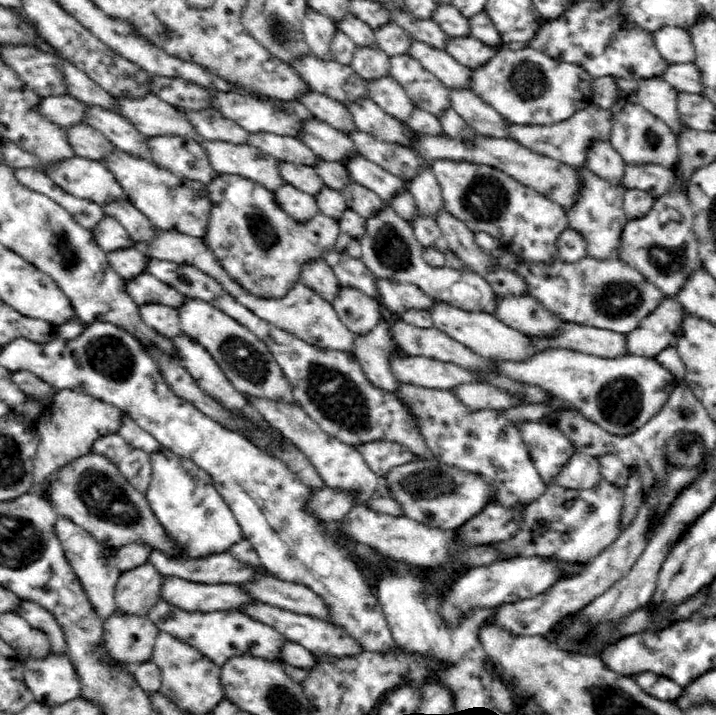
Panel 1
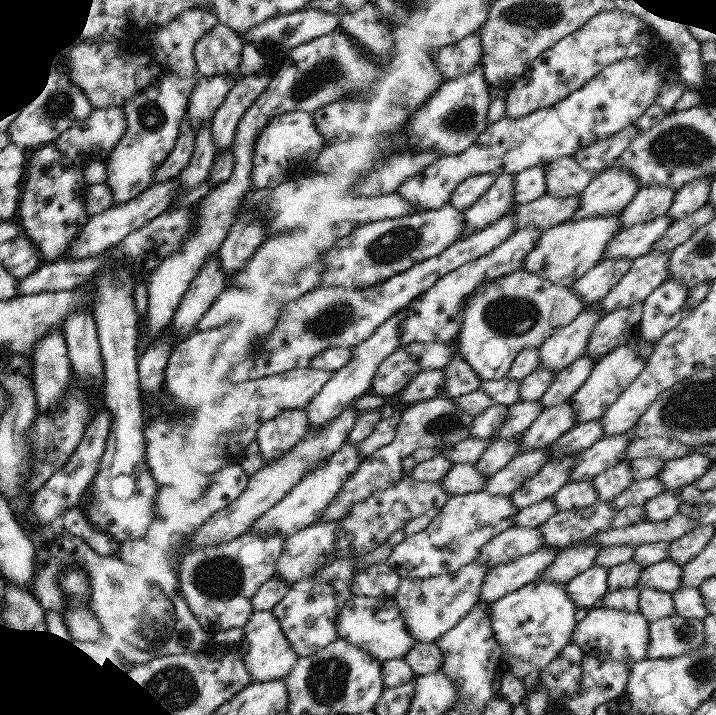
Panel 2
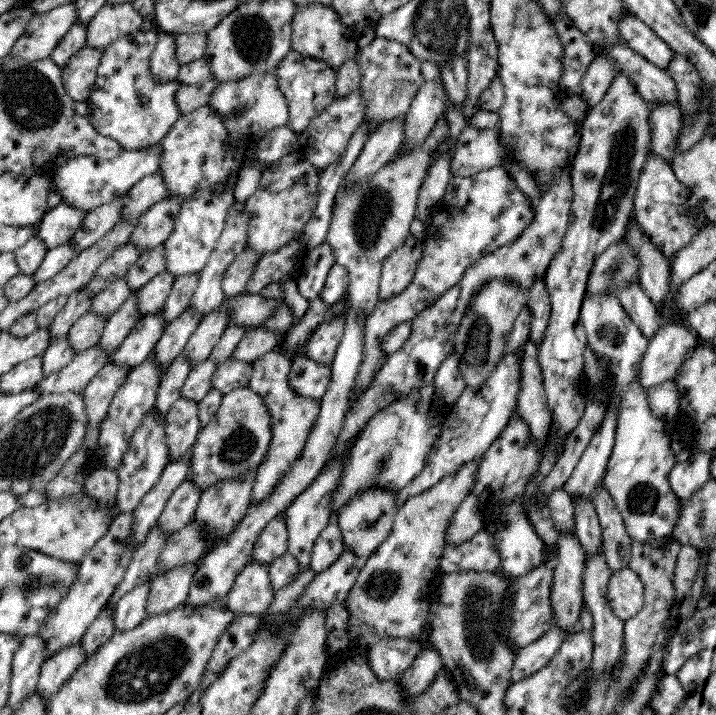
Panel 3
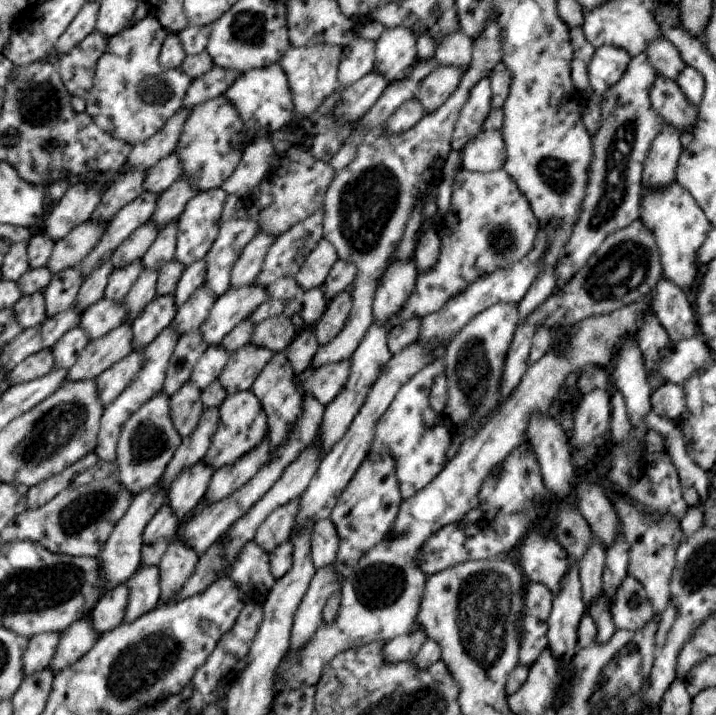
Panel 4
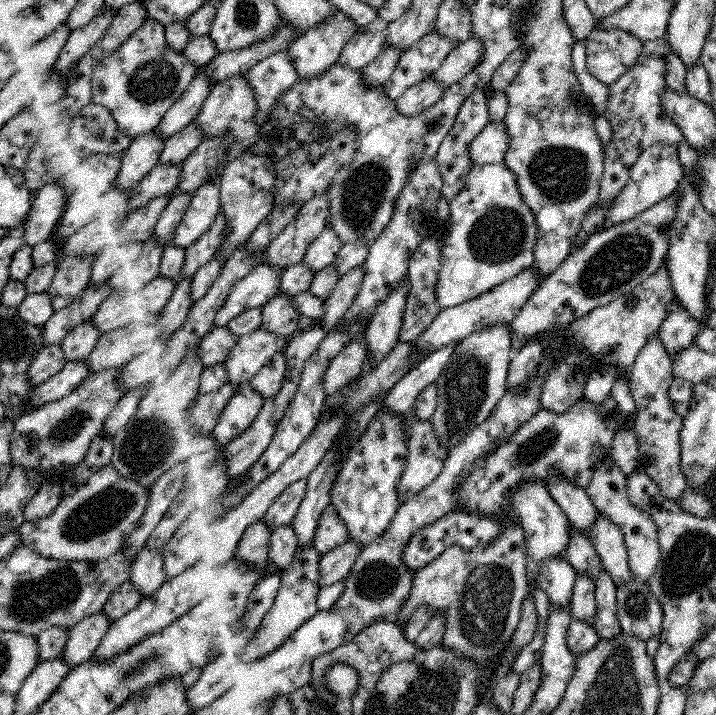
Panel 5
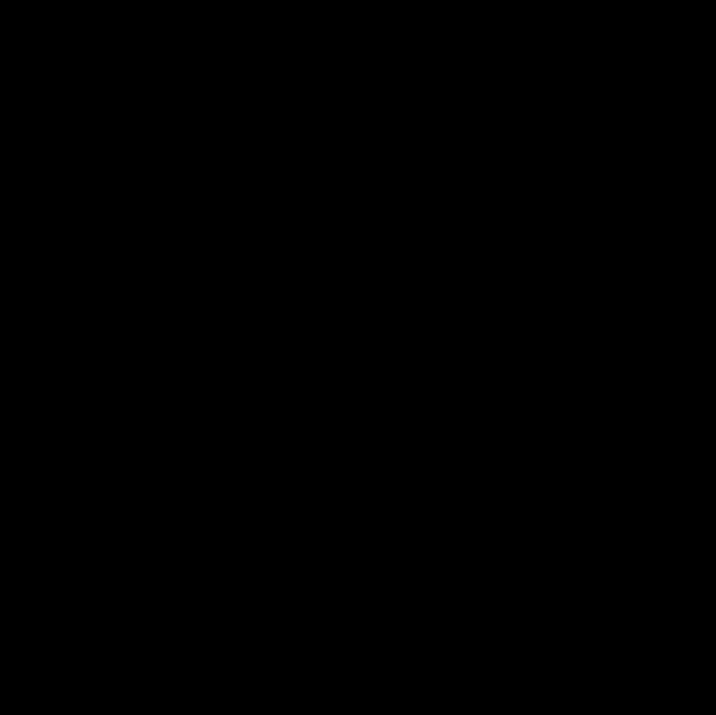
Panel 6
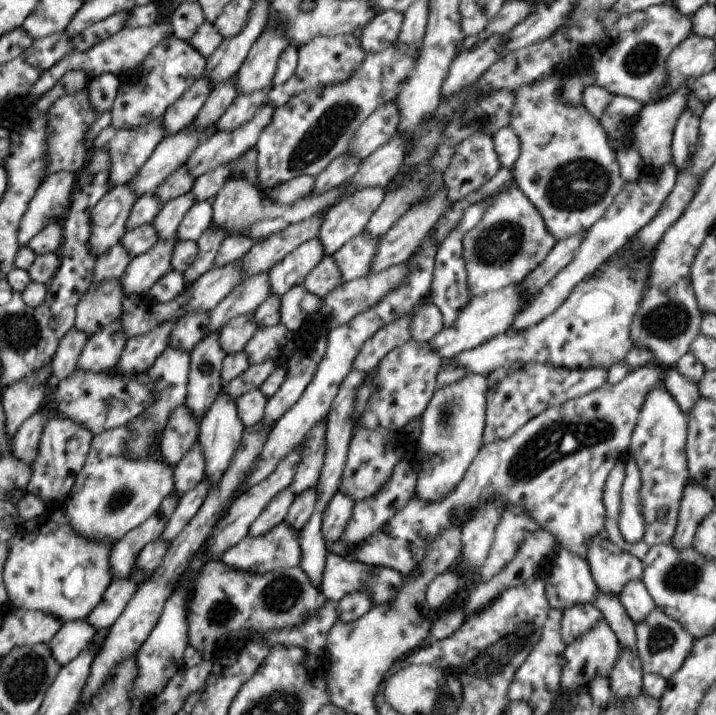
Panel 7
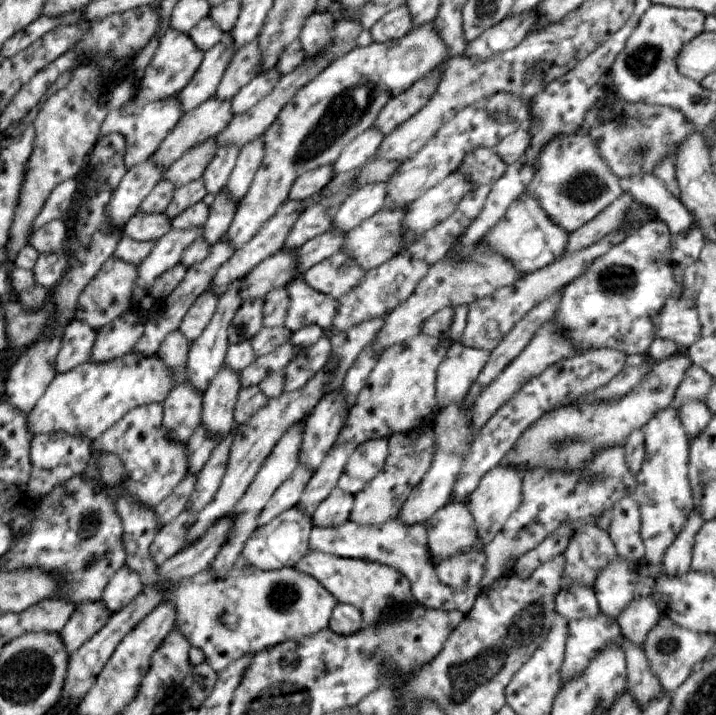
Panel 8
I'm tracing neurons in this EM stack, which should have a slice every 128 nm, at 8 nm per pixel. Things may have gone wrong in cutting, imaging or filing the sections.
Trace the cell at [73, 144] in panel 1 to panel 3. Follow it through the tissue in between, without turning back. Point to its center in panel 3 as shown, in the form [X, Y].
[169, 592]

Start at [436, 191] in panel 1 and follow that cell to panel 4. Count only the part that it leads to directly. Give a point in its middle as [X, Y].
[251, 260]

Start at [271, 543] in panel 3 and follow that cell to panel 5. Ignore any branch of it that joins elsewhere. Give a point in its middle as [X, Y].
[281, 513]

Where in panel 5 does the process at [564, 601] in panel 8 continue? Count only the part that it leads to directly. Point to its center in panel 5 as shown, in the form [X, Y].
[547, 529]

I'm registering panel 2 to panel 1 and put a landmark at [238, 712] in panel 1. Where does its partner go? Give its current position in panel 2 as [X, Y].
[76, 114]

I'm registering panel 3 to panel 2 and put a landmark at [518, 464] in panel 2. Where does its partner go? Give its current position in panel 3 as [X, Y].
[169, 320]

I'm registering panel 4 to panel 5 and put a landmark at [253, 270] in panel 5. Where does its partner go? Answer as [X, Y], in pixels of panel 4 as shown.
[255, 276]

